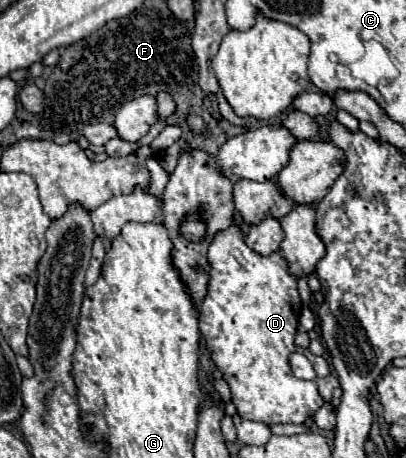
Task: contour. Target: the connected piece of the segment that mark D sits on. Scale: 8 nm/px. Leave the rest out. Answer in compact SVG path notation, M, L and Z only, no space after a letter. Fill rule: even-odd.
M230 225L228 229L218 231L206 255L210 263L210 281L208 281L208 293L204 297L204 303L200 305L200 333L210 349L212 361L222 371L232 391L232 403L236 405L238 415L250 421L266 423L266 425L304 423L308 417L316 413L316 409L322 407L324 399L320 397L318 385L314 381L302 381L292 375L288 365L288 355L294 351L300 351L302 355L306 355L312 361L318 377L326 377L330 369L324 357L312 355L308 349L294 345L298 315L302 309L302 299L296 287L298 277L288 271L288 261L282 257L282 253L276 251L272 255L260 255L252 251L246 245L244 233L238 225Z

